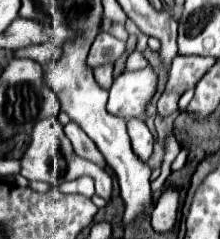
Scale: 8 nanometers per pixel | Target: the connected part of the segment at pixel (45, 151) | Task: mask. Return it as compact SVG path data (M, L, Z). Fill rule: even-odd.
M48 117L48 119L42 119L34 125L34 129L30 133L30 145L28 145L20 165L22 165L20 173L26 179L30 179L30 181L48 181L54 187L62 185L62 181L70 181L70 179L82 177L82 175L90 175L96 181L96 195L100 195L106 201L112 201L112 177L100 165L74 155L72 143L68 141L68 137L64 133L64 127L60 125L58 117Z

